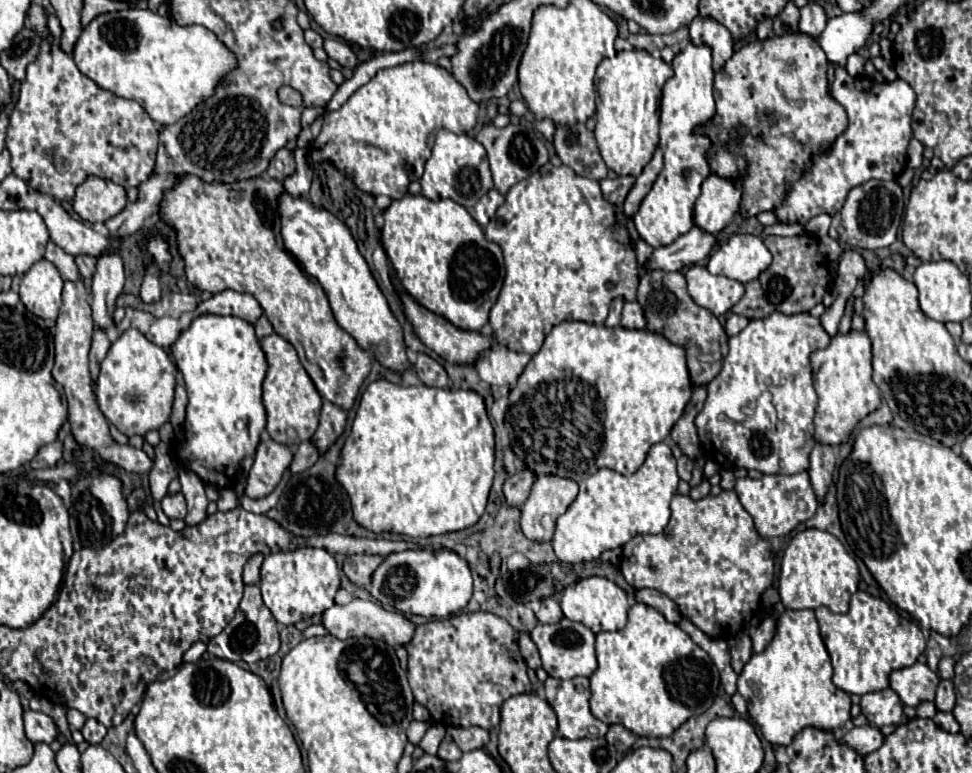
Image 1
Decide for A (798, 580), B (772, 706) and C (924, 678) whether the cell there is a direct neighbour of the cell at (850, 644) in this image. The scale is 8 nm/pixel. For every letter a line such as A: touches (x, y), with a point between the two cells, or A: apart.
A: touches (834, 611)
B: touches (829, 656)
C: touches (898, 669)

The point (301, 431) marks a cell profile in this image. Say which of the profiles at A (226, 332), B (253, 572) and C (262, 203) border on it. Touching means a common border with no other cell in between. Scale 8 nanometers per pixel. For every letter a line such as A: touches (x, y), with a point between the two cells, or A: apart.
A: touches (263, 382)
B: apart
C: touches (301, 363)

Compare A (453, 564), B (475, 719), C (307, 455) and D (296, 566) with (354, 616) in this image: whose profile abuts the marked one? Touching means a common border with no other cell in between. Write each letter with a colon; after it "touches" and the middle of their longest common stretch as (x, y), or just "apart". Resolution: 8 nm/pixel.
A: touches (391, 610)
B: touches (411, 636)
C: apart
D: touches (326, 609)

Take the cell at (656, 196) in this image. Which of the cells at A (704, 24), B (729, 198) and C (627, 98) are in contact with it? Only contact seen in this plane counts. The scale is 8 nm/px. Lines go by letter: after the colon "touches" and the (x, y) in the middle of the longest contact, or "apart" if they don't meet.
A: touches (709, 47)
B: touches (697, 198)
C: touches (659, 104)

